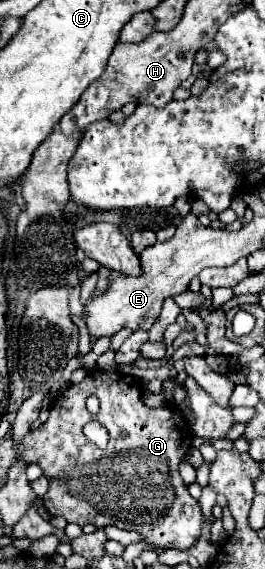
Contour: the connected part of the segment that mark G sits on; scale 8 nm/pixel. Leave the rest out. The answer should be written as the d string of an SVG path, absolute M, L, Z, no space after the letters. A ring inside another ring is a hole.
M120 371L112 373L88 373L86 379L78 385L70 385L62 395L54 401L54 407L50 411L50 417L46 423L42 423L38 429L30 431L20 447L30 447L26 451L28 463L38 463L50 481L48 493L44 497L44 505L50 511L50 515L62 515L68 523L86 525L92 523L96 527L108 527L114 525L118 529L136 531L144 537L150 545L168 545L172 543L176 549L184 551L196 543L196 539L202 533L204 517L200 511L200 503L188 493L188 487L184 485L178 465L190 451L192 441L192 429L188 421L182 417L182 411L176 407L158 407L150 409L142 403L142 389L138 381L132 375L122 375ZM94 395L100 401L100 413L90 415L86 409L86 399ZM86 421L98 421L104 425L110 433L110 461L108 461L108 445L106 449L98 449L94 443L90 443L82 427ZM122 433L128 433L122 437Z

